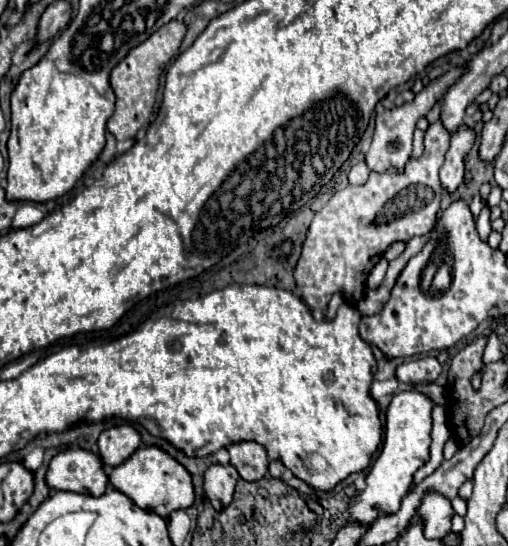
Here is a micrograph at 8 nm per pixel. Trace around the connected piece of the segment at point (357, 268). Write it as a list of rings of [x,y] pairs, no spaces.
[[[434,122],[426,130],[424,144],[424,154],[408,160],[402,172],[396,168],[370,172],[366,184],[346,186],[316,212],[294,268],[294,282],[310,310],[326,312],[334,292],[340,292],[348,304],[356,306],[366,294],[368,272],[386,248],[396,240],[410,240],[432,230],[442,200],[438,170],[448,152],[450,134],[440,128],[440,122]]]

